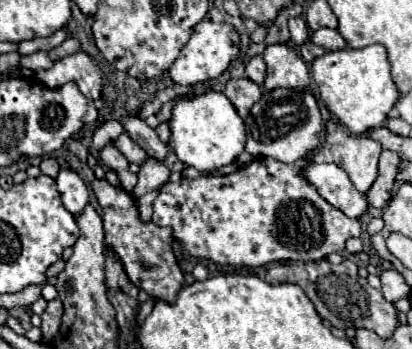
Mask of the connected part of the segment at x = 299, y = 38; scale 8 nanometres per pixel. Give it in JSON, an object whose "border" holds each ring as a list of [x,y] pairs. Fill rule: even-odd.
{"border":[[[300,17],[290,18],[288,20],[288,28],[294,44],[300,46],[300,44],[304,44],[308,40],[308,26]]]}

